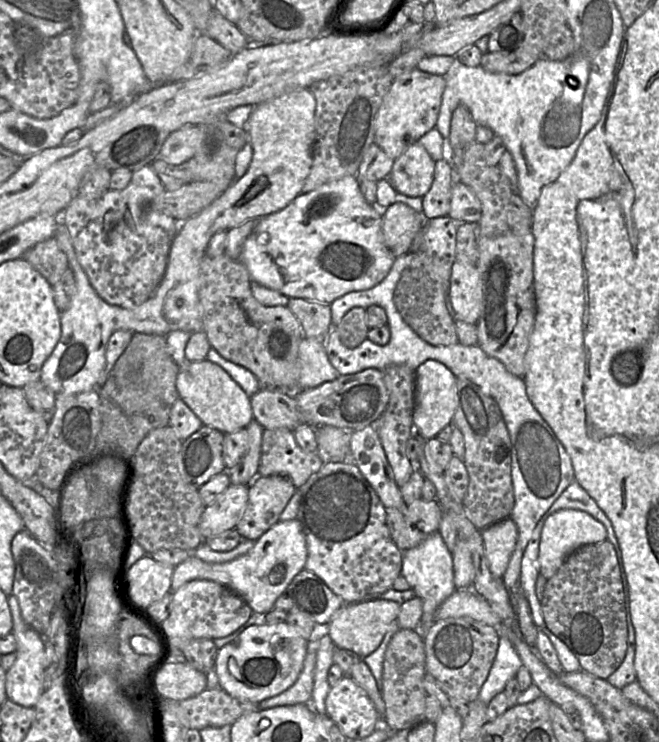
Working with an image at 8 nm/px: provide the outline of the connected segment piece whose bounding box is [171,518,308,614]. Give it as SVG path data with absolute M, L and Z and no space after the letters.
M279 520L256 540L251 550L231 561L208 563L191 554L174 568L171 591L191 580L211 580L241 596L254 613L266 614L274 608L275 601L293 578L305 568L307 555L307 543L299 520Z

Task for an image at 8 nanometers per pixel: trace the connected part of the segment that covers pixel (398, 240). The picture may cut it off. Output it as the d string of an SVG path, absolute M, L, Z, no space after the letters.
M402 202L391 204L382 215L381 226L386 247L396 257L408 253L423 224L422 213Z

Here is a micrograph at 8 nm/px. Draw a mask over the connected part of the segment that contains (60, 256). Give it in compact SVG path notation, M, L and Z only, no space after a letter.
M54 236L29 248L21 258L29 262L51 285L70 268L67 256Z

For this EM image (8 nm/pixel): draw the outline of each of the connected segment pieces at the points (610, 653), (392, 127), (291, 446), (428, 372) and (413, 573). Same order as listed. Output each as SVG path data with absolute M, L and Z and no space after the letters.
M607 539L595 544L587 544L581 546L572 553L570 553L566 557L562 565L559 567L557 572L547 580L543 596L540 602L541 611L546 627L568 646L568 648L578 659L581 665L581 670L588 672L598 678L606 679L619 668L619 666L622 664L625 658L628 647L628 630L625 613L625 597L623 592L621 573L617 560L617 554L615 548Z
M417 67L395 78L376 116L374 142L390 158L397 159L408 146L435 127L445 87L444 76Z
M264 429L258 475L285 475L300 488L324 463L318 452L307 452L298 445L292 430Z
M426 360L415 370L414 430L423 439L436 438L453 421L457 406L457 378L443 363Z
M439 531L429 535L416 547L403 551L401 575L422 601L422 617L418 630L423 638L423 635L435 622L436 609L457 590L454 584L452 553Z

